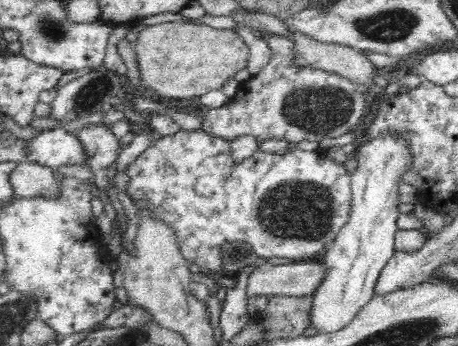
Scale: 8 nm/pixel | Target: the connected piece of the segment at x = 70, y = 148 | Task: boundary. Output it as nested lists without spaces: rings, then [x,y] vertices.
[[[64,126],[37,134],[27,140],[27,145],[29,145],[27,161],[52,169],[59,166],[79,166],[87,162],[83,141],[77,134],[68,132]]]

